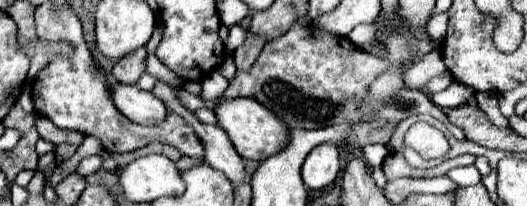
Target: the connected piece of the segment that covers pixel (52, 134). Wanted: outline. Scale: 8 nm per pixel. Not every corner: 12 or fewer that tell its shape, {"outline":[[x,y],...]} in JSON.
{"outline":[[36,114],[39,136],[54,145],[80,145],[84,135],[58,129],[47,117]]}

